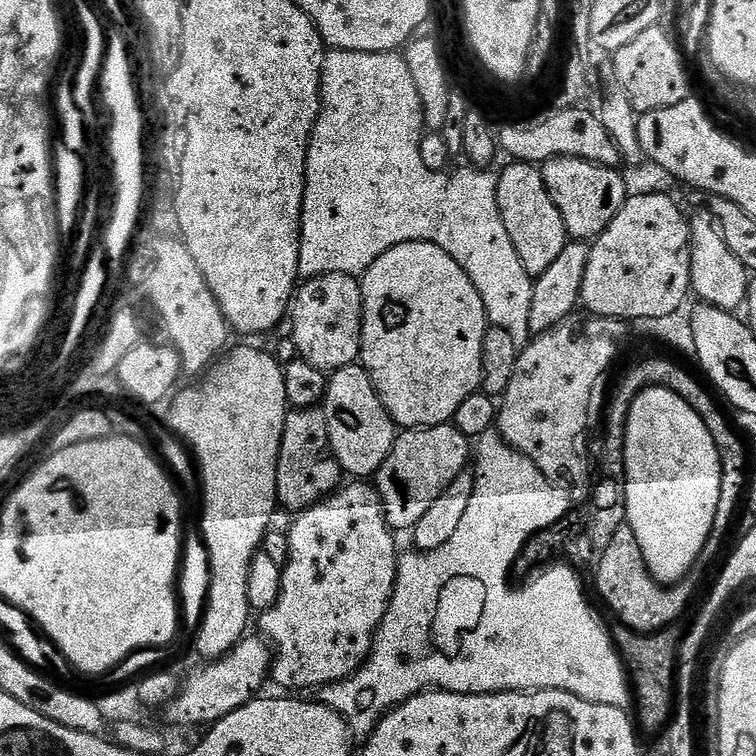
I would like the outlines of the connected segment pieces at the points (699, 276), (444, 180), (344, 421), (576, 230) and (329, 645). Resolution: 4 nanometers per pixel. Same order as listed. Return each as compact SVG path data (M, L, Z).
M707 214L692 216L692 257L690 258L691 291L697 301L721 308L723 312L735 313L745 307L748 299L750 273L746 265L734 258L730 246L726 246L726 238L722 238L720 227Z
M335 50L325 55L320 83L320 113L316 125L312 127L312 137L308 140L308 169L304 175L304 205L300 215L300 276L311 278L326 274L346 274L360 278L366 269L374 266L374 262L378 262L378 258L382 258L382 254L386 254L386 250L394 246L415 240L437 244L442 250L446 250L446 254L450 254L450 258L454 258L454 262L458 262L458 266L462 266L462 270L466 270L466 278L470 278L470 282L474 282L474 290L482 294L482 306L486 306L489 325L498 330L506 330L506 334L514 338L514 346L525 348L533 335L530 330L530 306L534 302L534 277L526 274L526 266L522 266L522 258L518 258L518 250L514 250L514 242L510 242L506 222L502 222L502 214L498 210L497 173L492 170L481 170L475 166L464 166L461 172L428 170L422 162L419 149L420 140L425 133L422 99L418 96L417 87L414 86L403 55L396 52Z
M357 362L342 366L328 376L328 389L324 391L322 411L326 414L326 426L332 454L340 464L341 473L352 478L372 478L386 462L398 435L398 426L390 418L386 406L376 393L374 382L364 368Z
M556 156L553 160L544 161L540 173L550 198L554 198L554 206L558 206L558 214L562 214L569 237L576 242L595 241L606 226L614 222L618 210L622 210L630 195L628 184L617 169L586 162L582 158Z
M368 482L348 483L293 519L296 521L292 528L287 529L290 554L282 565L280 593L274 606L259 613L259 635L272 650L270 680L280 688L323 690L329 684L349 680L368 659L372 640L392 601L396 585L397 537L386 522L375 487Z

